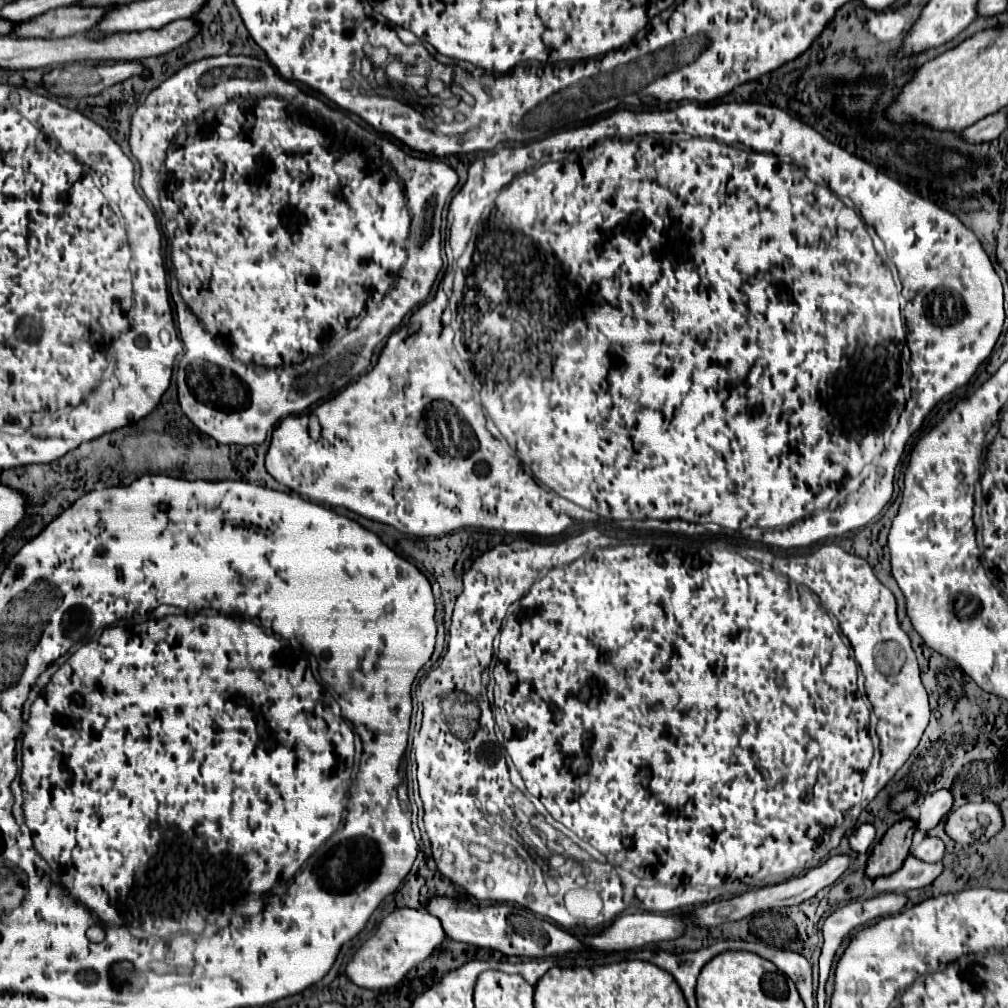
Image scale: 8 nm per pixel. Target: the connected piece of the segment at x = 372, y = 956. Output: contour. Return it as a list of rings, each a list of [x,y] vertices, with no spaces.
[[[398,909],[382,919],[378,931],[356,951],[356,955],[346,965],[346,977],[366,989],[386,989],[404,979],[404,975],[424,961],[434,947],[444,941],[446,935],[436,917],[420,909]]]

